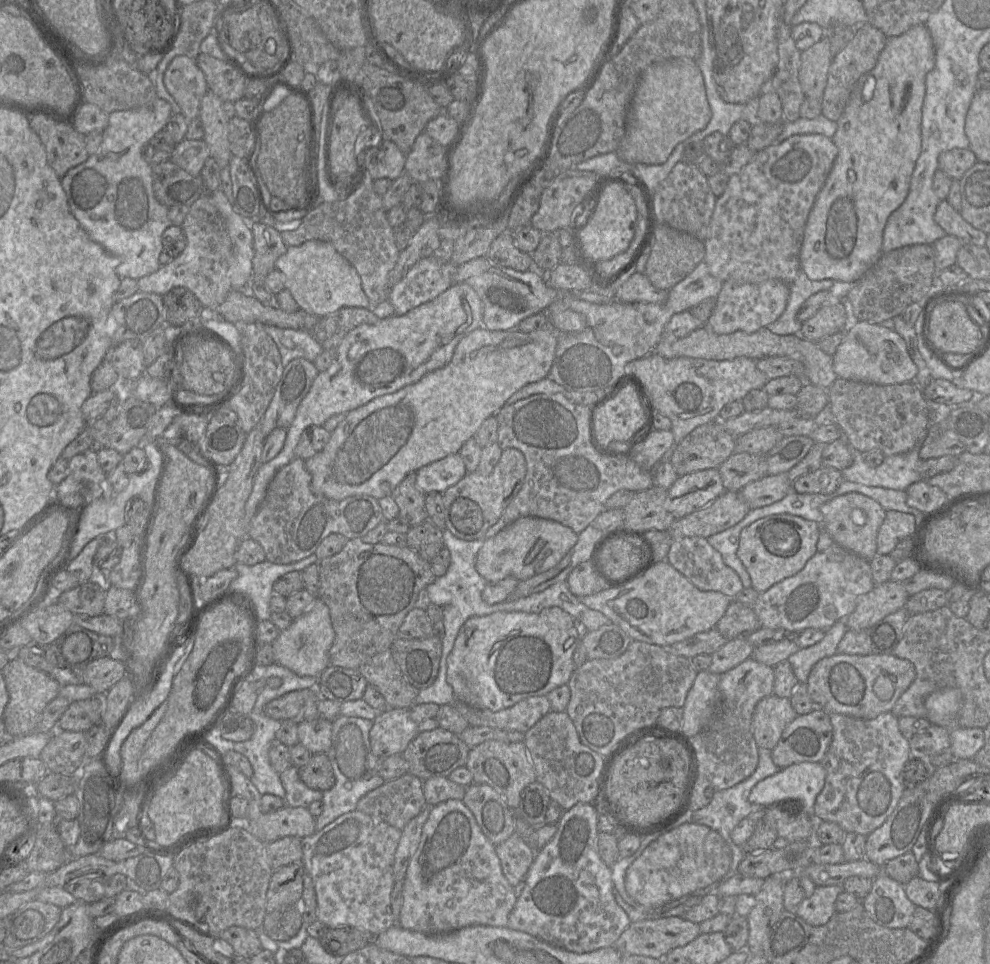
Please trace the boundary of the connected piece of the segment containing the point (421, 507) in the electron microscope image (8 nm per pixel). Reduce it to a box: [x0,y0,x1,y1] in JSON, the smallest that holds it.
[391,472,428,527]

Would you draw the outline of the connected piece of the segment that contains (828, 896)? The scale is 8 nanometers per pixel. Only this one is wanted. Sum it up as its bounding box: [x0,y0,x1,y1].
[795,885,842,926]

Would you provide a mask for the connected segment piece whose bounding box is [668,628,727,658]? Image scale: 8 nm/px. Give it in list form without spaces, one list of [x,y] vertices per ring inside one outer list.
[[[716,629],[700,632],[696,635],[679,641],[668,649],[678,656],[692,658],[699,654],[713,654],[727,642],[727,639]]]

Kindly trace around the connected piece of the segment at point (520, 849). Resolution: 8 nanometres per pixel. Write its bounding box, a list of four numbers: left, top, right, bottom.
[495,833,536,887]

